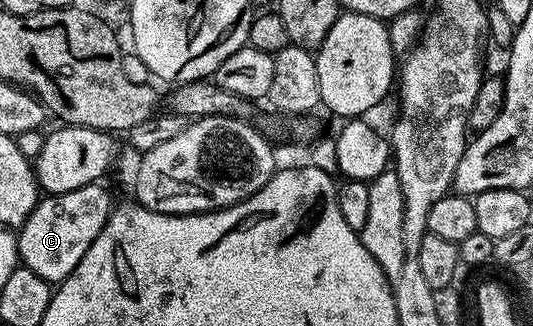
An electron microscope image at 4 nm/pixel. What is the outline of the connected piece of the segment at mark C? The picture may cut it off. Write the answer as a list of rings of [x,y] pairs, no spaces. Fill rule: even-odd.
[[[101,182],[89,183],[68,193],[39,198],[32,213],[16,231],[21,266],[32,269],[32,273],[44,277],[44,281],[51,285],[63,283],[76,265],[80,265],[92,241],[100,237],[100,229],[104,229],[116,206],[116,199],[110,196],[108,188],[102,186]]]

